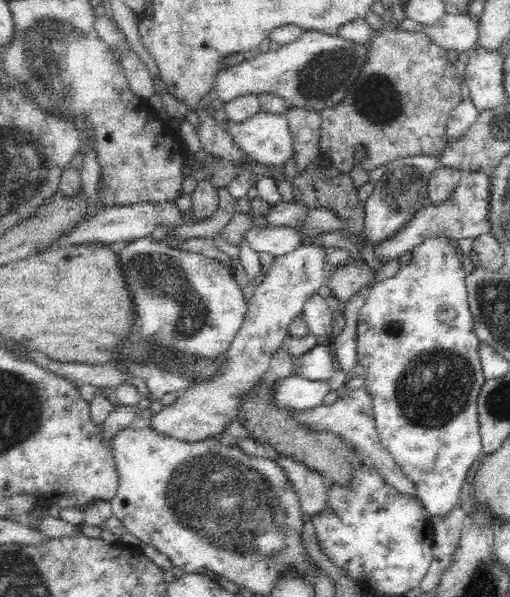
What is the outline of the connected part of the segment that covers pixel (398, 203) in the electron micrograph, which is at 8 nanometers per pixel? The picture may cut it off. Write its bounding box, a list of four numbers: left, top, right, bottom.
[360,155,442,246]

